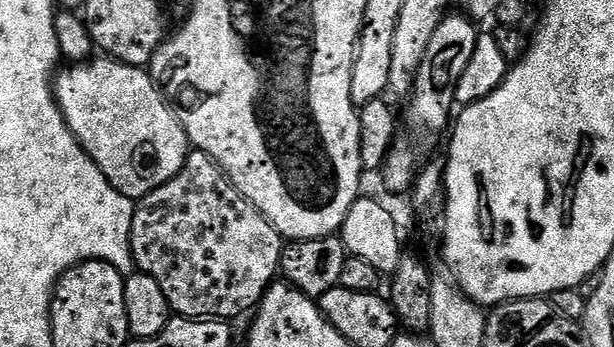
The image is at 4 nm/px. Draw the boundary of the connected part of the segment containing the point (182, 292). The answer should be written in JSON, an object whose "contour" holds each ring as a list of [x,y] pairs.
{"contour":[[[199,152],[189,153],[188,159],[184,162],[184,167],[175,174],[169,182],[162,184],[154,192],[150,192],[145,198],[136,202],[136,211],[132,221],[132,260],[135,269],[146,276],[154,276],[158,280],[158,285],[166,296],[170,304],[173,315],[181,318],[194,318],[197,320],[233,320],[240,318],[244,313],[255,311],[264,299],[264,294],[269,286],[277,281],[280,268],[280,257],[284,251],[286,242],[280,237],[280,233],[267,222],[252,205],[228,181],[224,171],[216,165],[216,161],[210,156]]]}

